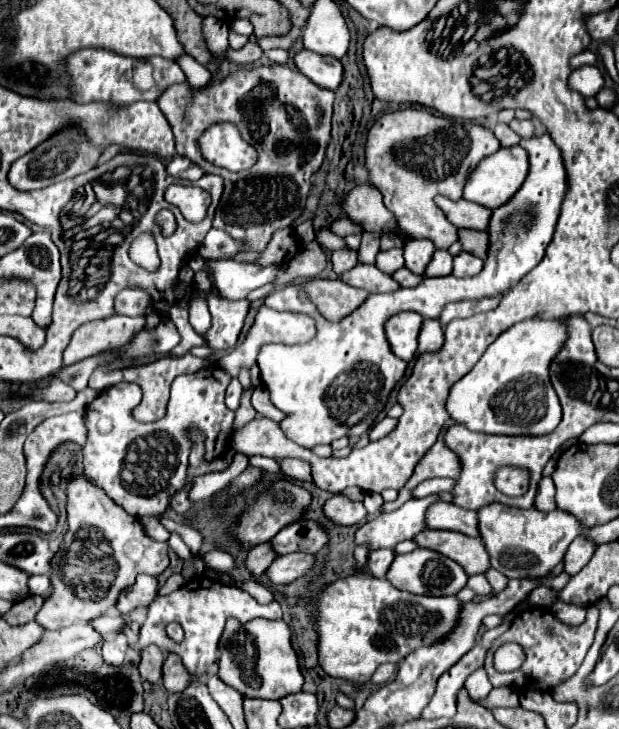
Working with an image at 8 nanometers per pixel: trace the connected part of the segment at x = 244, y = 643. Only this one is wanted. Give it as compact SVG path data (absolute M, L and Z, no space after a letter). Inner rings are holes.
M228 618L218 648L218 678L242 696L278 700L286 694L298 692L304 684L298 656L290 644L290 628L282 620L256 618L248 624L240 624L236 618Z

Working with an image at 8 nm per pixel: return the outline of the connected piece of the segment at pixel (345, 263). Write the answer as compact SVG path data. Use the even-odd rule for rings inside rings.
M346 248L344 250L336 250L336 252L332 252L330 262L334 266L334 272L342 274L342 272L350 270L352 266L356 266L356 262L354 262L354 250L346 250Z

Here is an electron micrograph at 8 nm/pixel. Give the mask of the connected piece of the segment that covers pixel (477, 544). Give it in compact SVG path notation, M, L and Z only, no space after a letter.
M424 530L414 536L414 542L458 562L466 574L480 574L490 568L488 552L480 538L470 538L450 530Z

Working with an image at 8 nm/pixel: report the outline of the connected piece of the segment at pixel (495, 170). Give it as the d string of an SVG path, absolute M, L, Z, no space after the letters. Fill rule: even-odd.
M510 146L510 148L500 148L492 156L486 156L480 160L480 164L472 170L472 176L468 176L468 184L464 184L464 194L462 198L482 204L486 208L498 208L506 200L512 198L512 194L522 186L524 178L528 174L528 154L520 146ZM494 198L494 200L486 200Z

